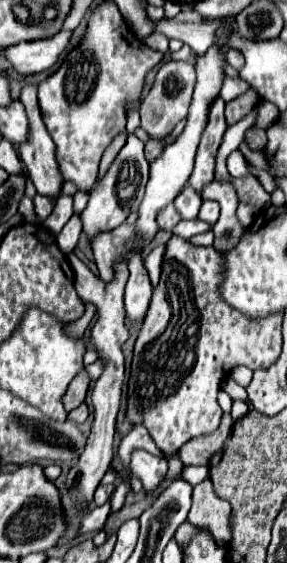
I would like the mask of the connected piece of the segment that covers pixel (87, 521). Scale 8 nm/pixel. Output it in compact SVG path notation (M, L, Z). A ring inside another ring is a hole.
M113 493L111 494L111 497L109 497L109 501L107 501L107 503L100 507L93 508L83 519L80 526L80 535L88 532L99 531L105 526L110 513L110 500L112 496Z

